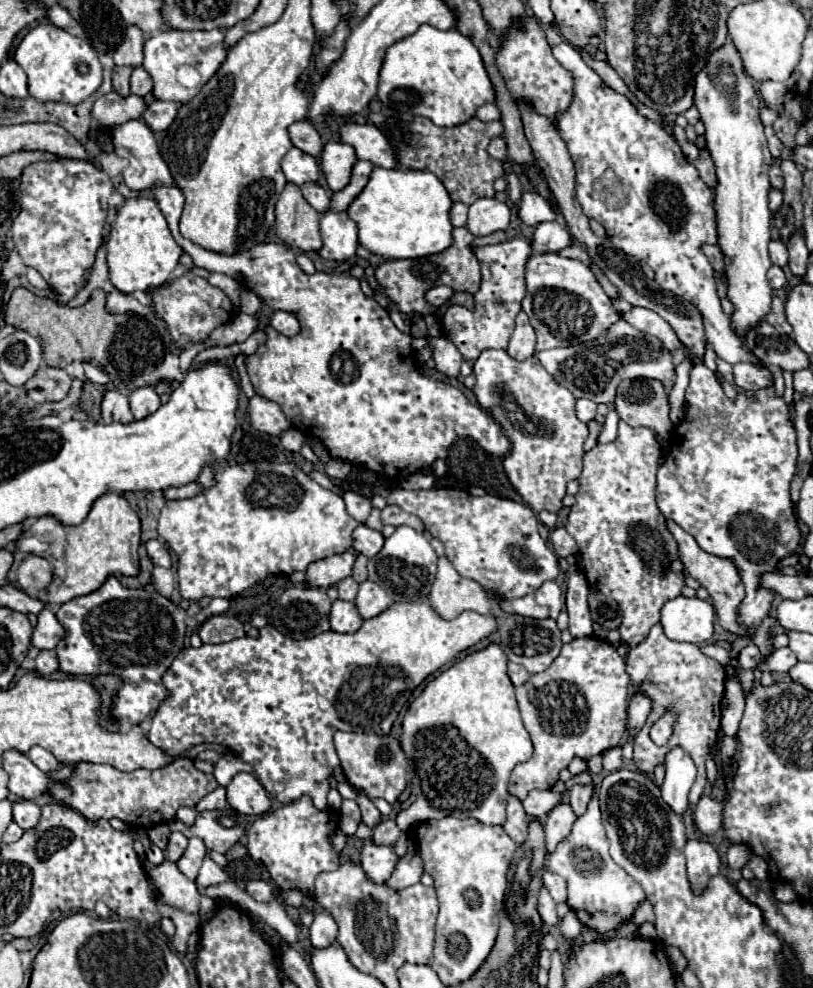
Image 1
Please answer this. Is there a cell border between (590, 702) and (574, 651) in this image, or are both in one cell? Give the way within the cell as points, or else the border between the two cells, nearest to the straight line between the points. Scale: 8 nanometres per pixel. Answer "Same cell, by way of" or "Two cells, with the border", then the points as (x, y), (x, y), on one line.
Same cell, by way of (588, 688)

